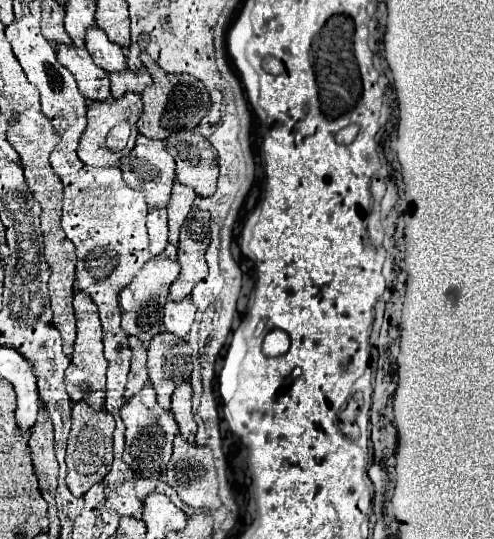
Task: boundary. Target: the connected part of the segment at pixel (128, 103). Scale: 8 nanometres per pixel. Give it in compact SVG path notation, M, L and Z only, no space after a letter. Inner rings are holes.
M126 93L124 97L108 103L108 101L96 101L88 107L88 127L80 139L80 145L78 145L78 157L82 159L82 163L86 165L92 165L92 167L114 167L120 163L120 159L130 153L132 149L132 141L134 141L134 135L130 137L130 145L126 145L122 151L110 151L106 147L106 135L112 127L116 127L118 123L122 121L128 121L132 125L132 131L136 131L136 123L138 119L142 117L142 99L140 95L134 95L134 93Z

